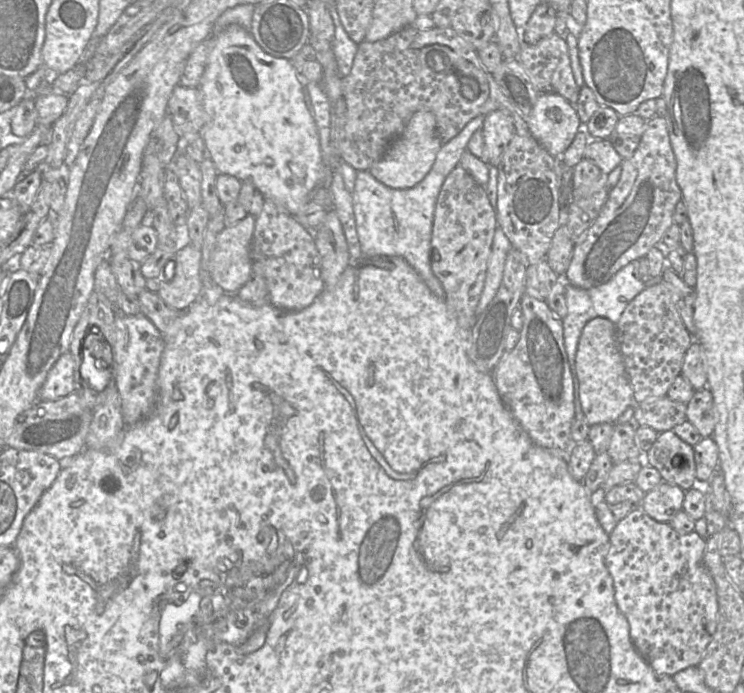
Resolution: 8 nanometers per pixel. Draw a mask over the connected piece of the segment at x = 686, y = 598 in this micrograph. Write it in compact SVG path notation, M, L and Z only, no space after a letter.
M635 507L626 517L619 520L614 530L609 534L609 549L605 557L605 565L613 582L616 605L628 621L630 637L635 649L657 676L672 677L689 667L698 666L716 631L718 622L717 592L713 578L704 565L705 547L706 540L695 531L688 534L679 533L668 522L655 521L640 507Z

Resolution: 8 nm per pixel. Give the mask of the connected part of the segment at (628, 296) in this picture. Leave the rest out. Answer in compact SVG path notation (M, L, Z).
M639 260L632 261L622 267L606 283L590 288L582 289L567 284L562 279L561 288L565 291L567 314L562 319L564 346L568 356L570 369L573 378L576 375L575 357L578 349L579 339L584 326L591 319L604 317L616 324L627 305L643 290L646 289L645 283L639 278Z

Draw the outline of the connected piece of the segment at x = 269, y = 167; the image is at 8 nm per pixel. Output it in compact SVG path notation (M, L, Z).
M232 24L232 25L228 26L221 33L219 33L217 35L212 35L211 34L210 37L211 36L215 36L215 46L213 47L213 49L212 49L212 51L211 51L211 53L209 55L208 63L207 63L205 72L203 74L200 86L199 86L200 91L201 91L202 106L203 106L203 110L205 112L205 124L201 128L199 133L200 133L203 141L204 141L205 150L207 150L209 158L213 161L217 171L220 174L228 174L228 175L234 176L237 179L239 179L240 181L242 181L242 182L250 181L264 195L265 200L273 201L276 205L278 205L280 208L285 210L287 213L289 213L290 215L296 217L300 213L302 208L305 206L305 204L310 200L310 195L313 192L313 190L315 188L317 188L318 186L320 186L320 185L325 183L325 166L324 166L323 160L322 160L318 129L317 129L317 125L316 125L316 122L314 120L314 117L313 117L313 115L311 114L310 110L308 109L308 107L306 105L306 101L305 101L305 98L304 98L304 92L303 92L303 86L302 86L302 84L299 82L299 80L297 78L297 70L292 65L292 63L291 63L291 61L289 59L286 59L286 58L283 58L283 57L274 57L274 56L266 53L257 44L257 42L254 40L254 38L252 37L250 31L245 30L244 28L242 28L241 26L239 26L237 24Z

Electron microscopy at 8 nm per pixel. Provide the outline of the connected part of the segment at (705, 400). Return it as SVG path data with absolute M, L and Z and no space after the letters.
M708 388L695 391L687 403L686 419L693 424L702 438L713 435L717 423L717 410Z

